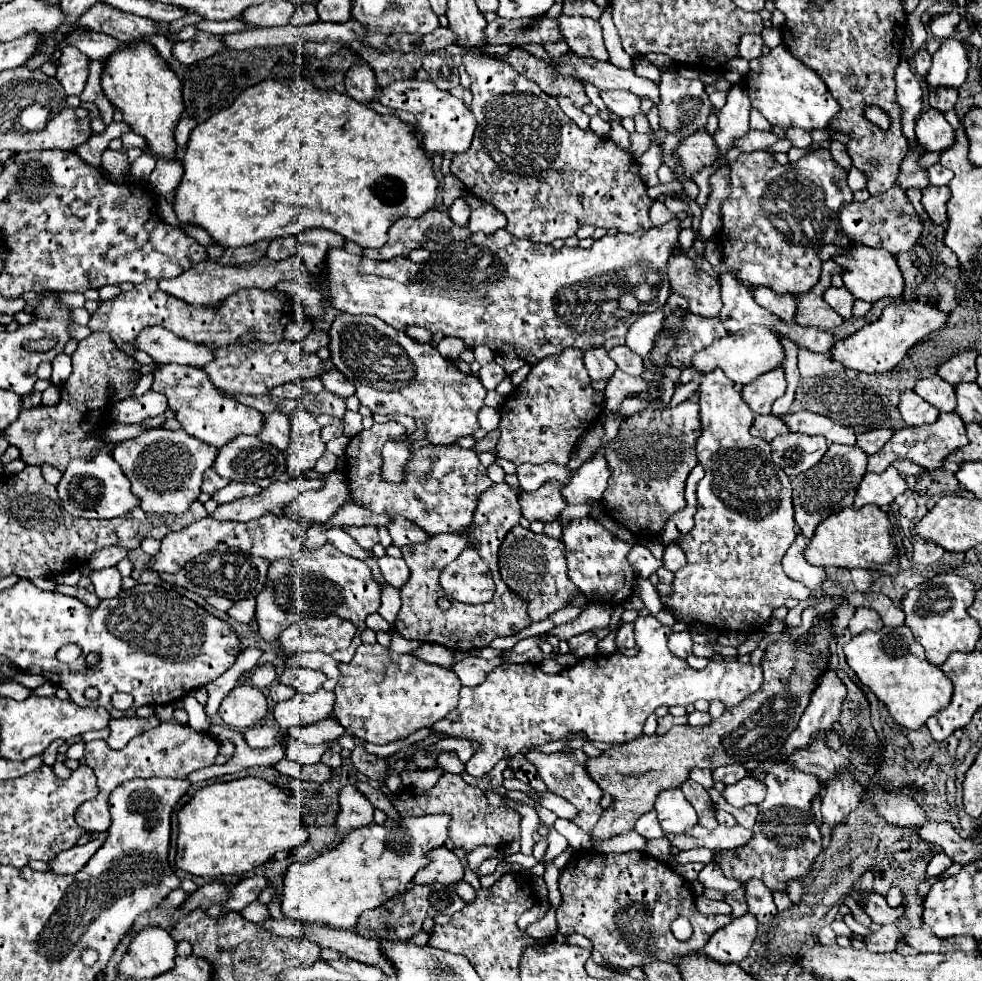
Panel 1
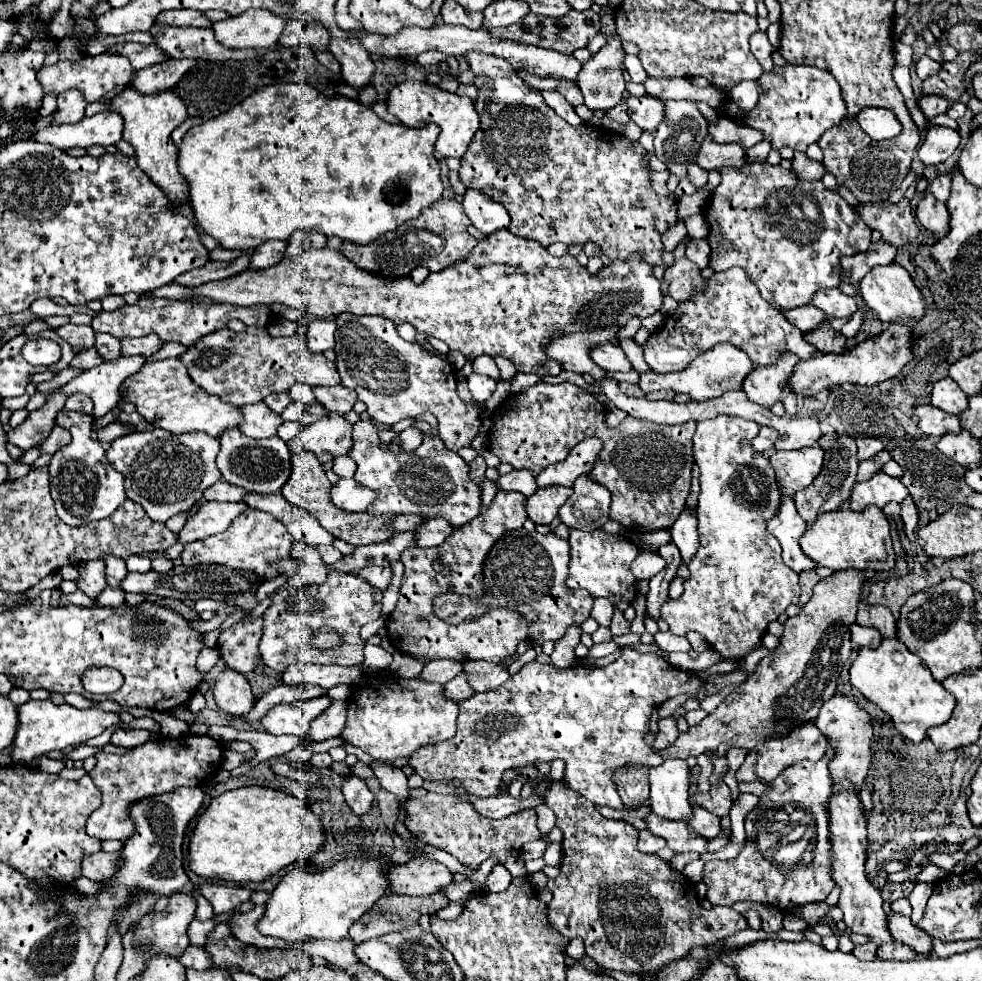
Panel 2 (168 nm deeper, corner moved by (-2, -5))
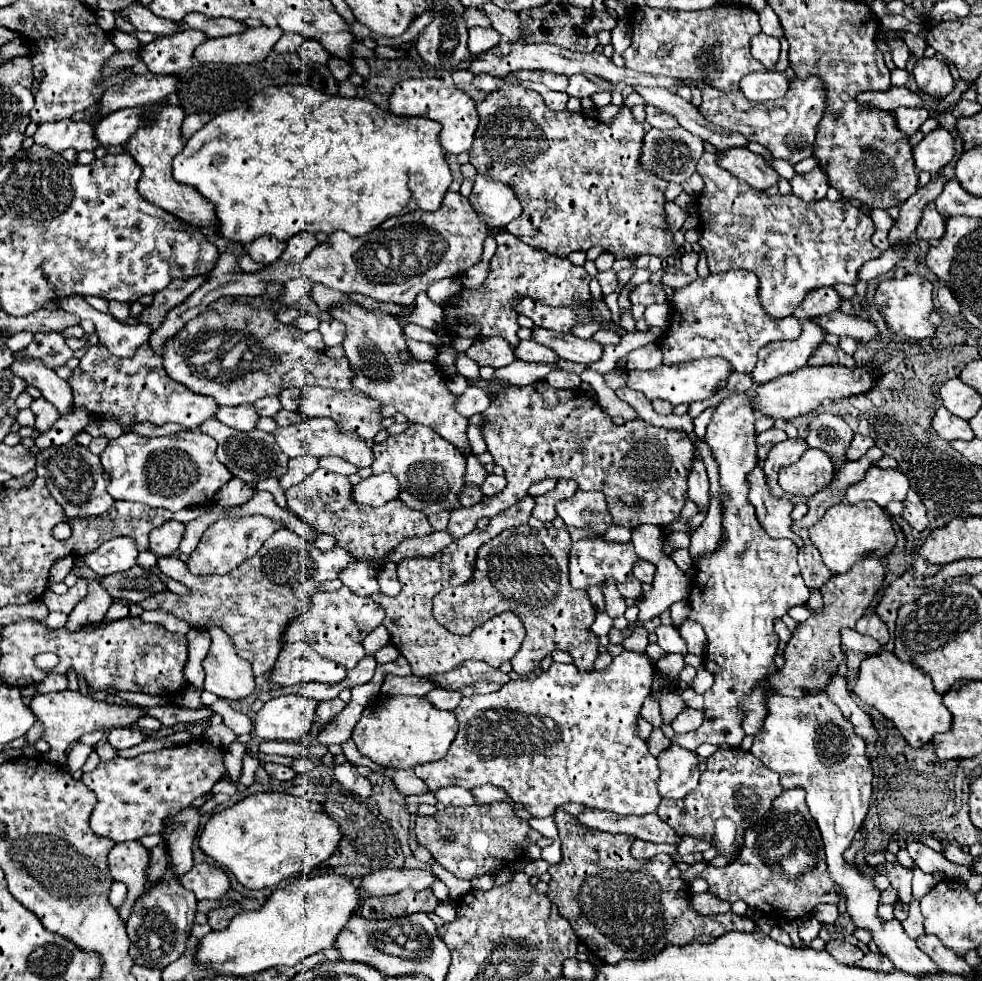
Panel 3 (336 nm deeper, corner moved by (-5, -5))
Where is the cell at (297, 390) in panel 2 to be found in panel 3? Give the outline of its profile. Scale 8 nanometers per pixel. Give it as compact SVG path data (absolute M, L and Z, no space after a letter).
M287 388L287 390L283 390L283 392L279 394L279 402L283 404L285 410L293 412L293 410L299 408L299 392L301 392L299 388Z

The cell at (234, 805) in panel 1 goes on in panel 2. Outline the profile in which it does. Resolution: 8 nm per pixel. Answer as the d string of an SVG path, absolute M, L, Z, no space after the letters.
M246 786L216 796L198 818L190 836L190 870L224 882L260 882L298 860L314 856L324 846L320 820L292 794L266 786Z

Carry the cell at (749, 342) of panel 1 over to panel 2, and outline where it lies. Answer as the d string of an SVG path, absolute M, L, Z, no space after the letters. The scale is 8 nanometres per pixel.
M728 342L716 344L708 352L700 354L686 370L672 372L672 374L656 374L656 372L646 372L640 376L640 388L644 392L656 392L656 390L674 390L674 392L686 392L690 394L692 400L708 400L722 396L728 390L740 390L742 382L746 380L748 372L752 372L756 364L750 360L750 356Z

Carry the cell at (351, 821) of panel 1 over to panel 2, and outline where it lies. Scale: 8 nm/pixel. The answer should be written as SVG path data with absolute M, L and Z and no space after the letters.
M350 774L344 784L342 784L342 792L344 792L344 798L346 798L346 804L350 806L350 810L356 814L356 816L364 816L370 812L372 808L372 800L374 800L374 794L368 790L368 786L354 774Z

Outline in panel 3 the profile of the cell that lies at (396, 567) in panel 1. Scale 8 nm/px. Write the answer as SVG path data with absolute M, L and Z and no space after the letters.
M351 562L347 568L341 570L339 580L357 596L369 596L373 592L379 592L379 584L375 580L377 570L363 564L363 562Z

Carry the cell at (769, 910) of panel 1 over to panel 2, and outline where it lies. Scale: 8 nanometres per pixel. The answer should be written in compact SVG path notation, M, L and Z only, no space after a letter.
M739 902L732 906L734 910L743 914L747 910L756 910L762 920L762 930L764 932L778 932L782 928L782 912L778 908L772 908L770 904L760 904L760 902Z

